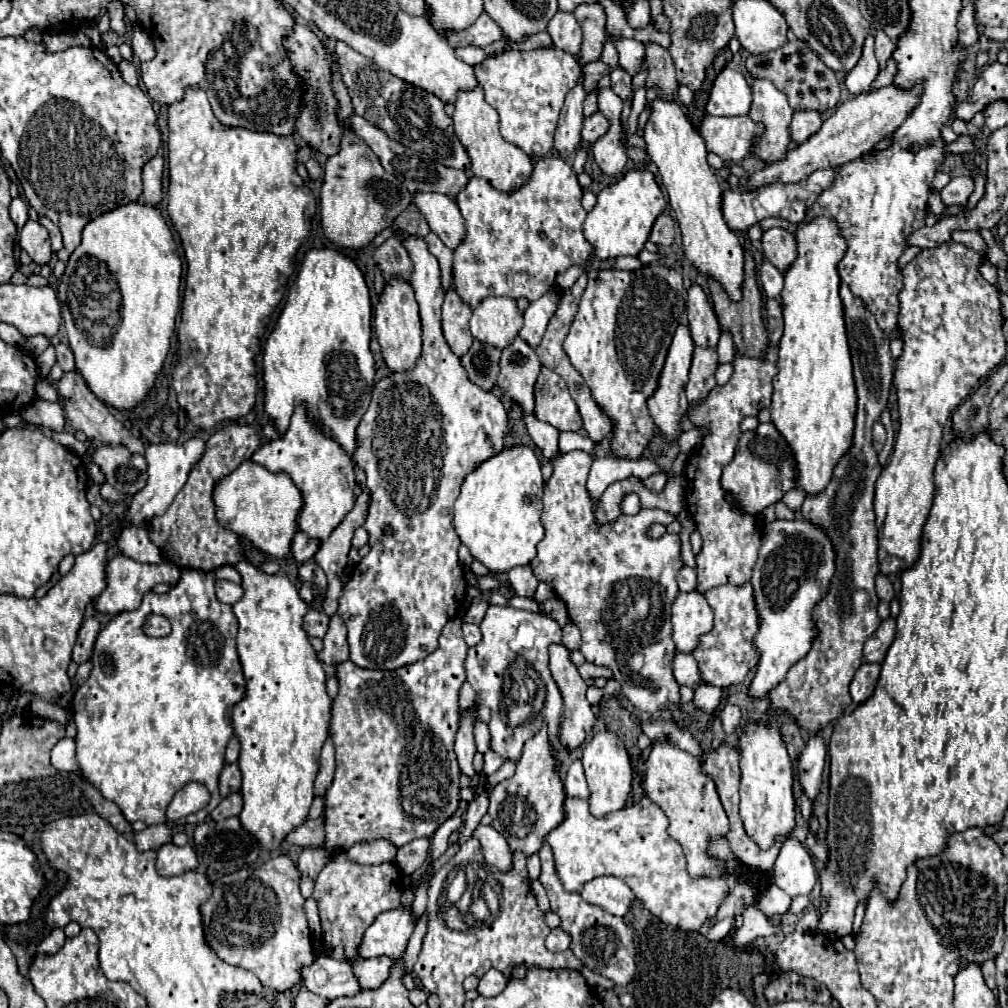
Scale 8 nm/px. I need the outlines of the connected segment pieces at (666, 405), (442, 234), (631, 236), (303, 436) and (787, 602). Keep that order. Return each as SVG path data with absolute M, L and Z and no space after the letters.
M683 324L683 326L677 328L677 332L673 336L673 342L671 342L665 366L663 366L663 376L659 380L659 388L655 390L655 396L651 396L651 400L649 400L649 412L651 412L655 424L659 426L661 436L665 440L677 440L679 438L679 434L677 434L679 432L679 422L681 422L681 416L685 414L685 410L689 408L687 398L685 398L685 384L687 384L687 378L689 378L693 350L695 350L695 344L693 344L689 326Z
M419 192L413 196L413 202L425 216L429 228L443 240L449 250L455 250L465 240L467 230L455 200L435 192Z
M635 168L627 172L617 184L607 186L599 192L595 208L587 214L583 222L583 234L593 246L593 254L599 260L619 258L619 256L639 256L643 250L651 226L659 212L665 210L665 196L657 186L653 174L645 168Z
M299 404L295 408L291 424L279 440L271 440L261 446L259 464L271 472L287 472L295 486L301 490L303 508L297 524L299 530L307 532L311 538L319 538L321 542L327 540L337 524L345 518L345 514L353 508L353 490L357 486L355 460L337 440L329 438L323 428L309 418L305 404Z
M775 520L765 524L759 558L751 576L759 614L759 632L753 638L759 662L749 686L751 696L759 698L769 694L783 680L787 668L807 656L819 636L813 610L817 602L827 596L833 576L835 548L821 526L809 520Z

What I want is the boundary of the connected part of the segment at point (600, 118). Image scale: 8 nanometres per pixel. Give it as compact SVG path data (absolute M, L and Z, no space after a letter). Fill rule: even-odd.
M597 112L597 114L593 114L593 116L589 116L589 118L583 120L583 130L581 130L583 142L593 144L603 134L607 134L607 130L609 130L609 120L601 112Z

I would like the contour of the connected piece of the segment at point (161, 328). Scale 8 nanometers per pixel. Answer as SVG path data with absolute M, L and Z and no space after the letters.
M127 202L97 216L83 228L83 240L69 256L67 268L59 282L57 298L61 302L61 316L69 336L69 346L75 354L77 370L89 390L105 404L129 410L151 390L165 362L171 334L175 330L181 270L183 264L175 238L163 214L155 206L145 202Z

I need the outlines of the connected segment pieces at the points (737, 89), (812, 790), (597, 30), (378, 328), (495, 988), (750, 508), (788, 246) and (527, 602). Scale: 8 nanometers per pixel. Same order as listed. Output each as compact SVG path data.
M723 68L715 78L705 110L711 116L745 116L749 114L751 102L753 94L747 78L733 68Z
M815 734L805 742L805 748L799 756L799 776L801 776L801 786L805 790L805 794L813 800L819 792L821 786L821 774L823 774L823 766L825 766L825 754L827 754L827 746L825 740Z
M581 4L577 6L577 10L573 12L583 28L583 42L581 42L581 50L579 50L579 64L587 66L591 62L597 62L601 58L603 52L603 44L607 40L605 34L605 10L601 4Z
M393 278L385 292L379 296L379 304L375 306L375 334L381 344L381 354L391 372L405 372L417 366L421 356L421 322L419 322L419 308L413 296L411 284Z
M489 970L489 972L481 978L481 982L479 982L479 986L477 986L477 992L479 992L481 996L497 996L499 992L503 992L505 986L507 986L507 978L505 978L499 970Z
M759 424L757 430L741 434L735 450L735 458L723 468L723 476L721 476L721 488L731 508L737 508L749 516L757 516L767 506L777 504L785 496L785 486L783 488L777 486L777 472L779 472L779 482L781 484L787 482L787 490L795 488L797 464L789 444L779 434L779 430L773 424Z
M769 228L761 238L763 256L785 272L795 260L795 236L785 228Z
M515 595L512 596L512 607L532 611L534 613L542 613L540 605L535 600Z

